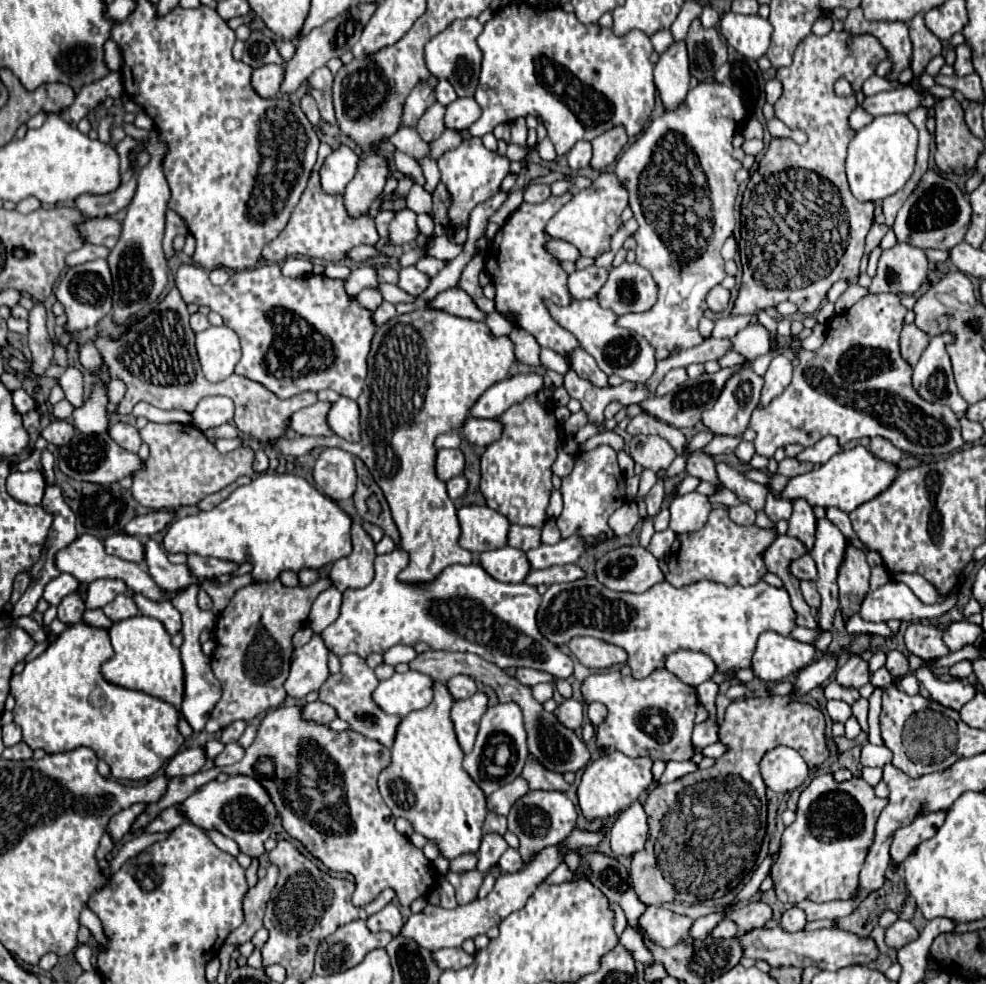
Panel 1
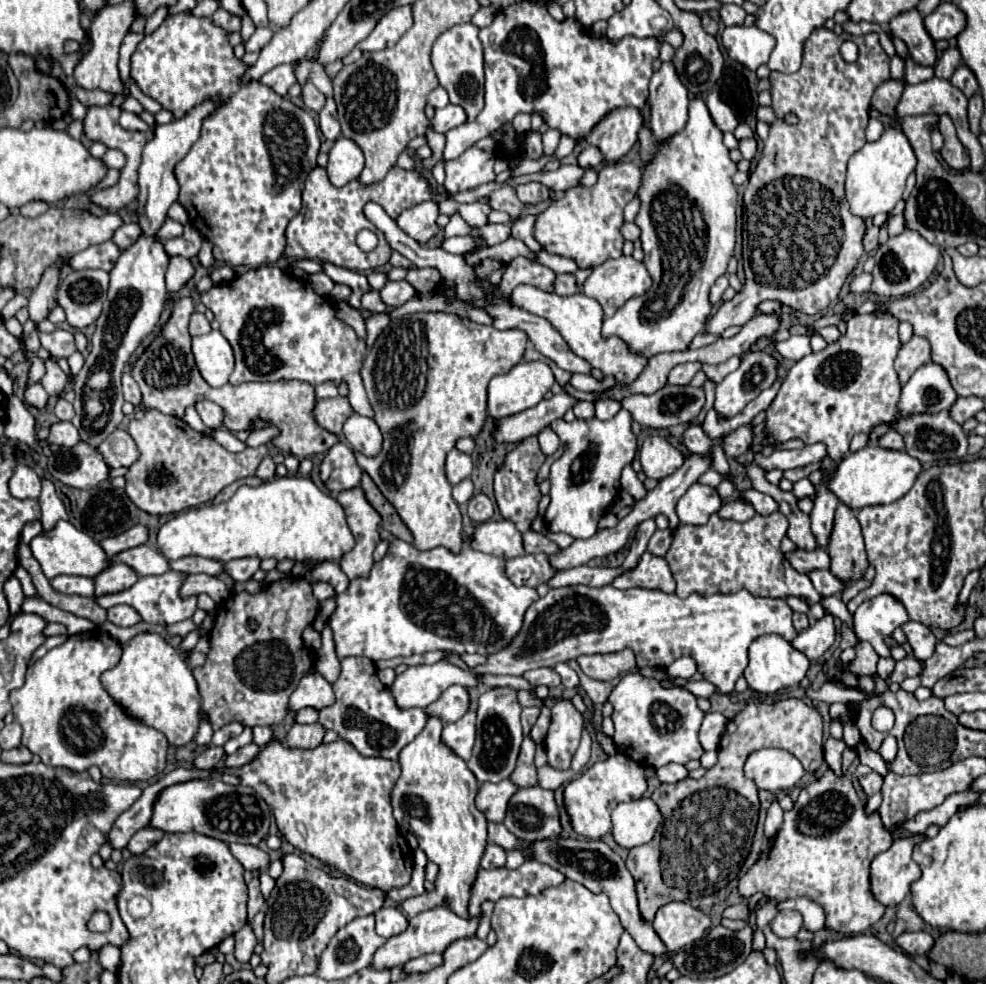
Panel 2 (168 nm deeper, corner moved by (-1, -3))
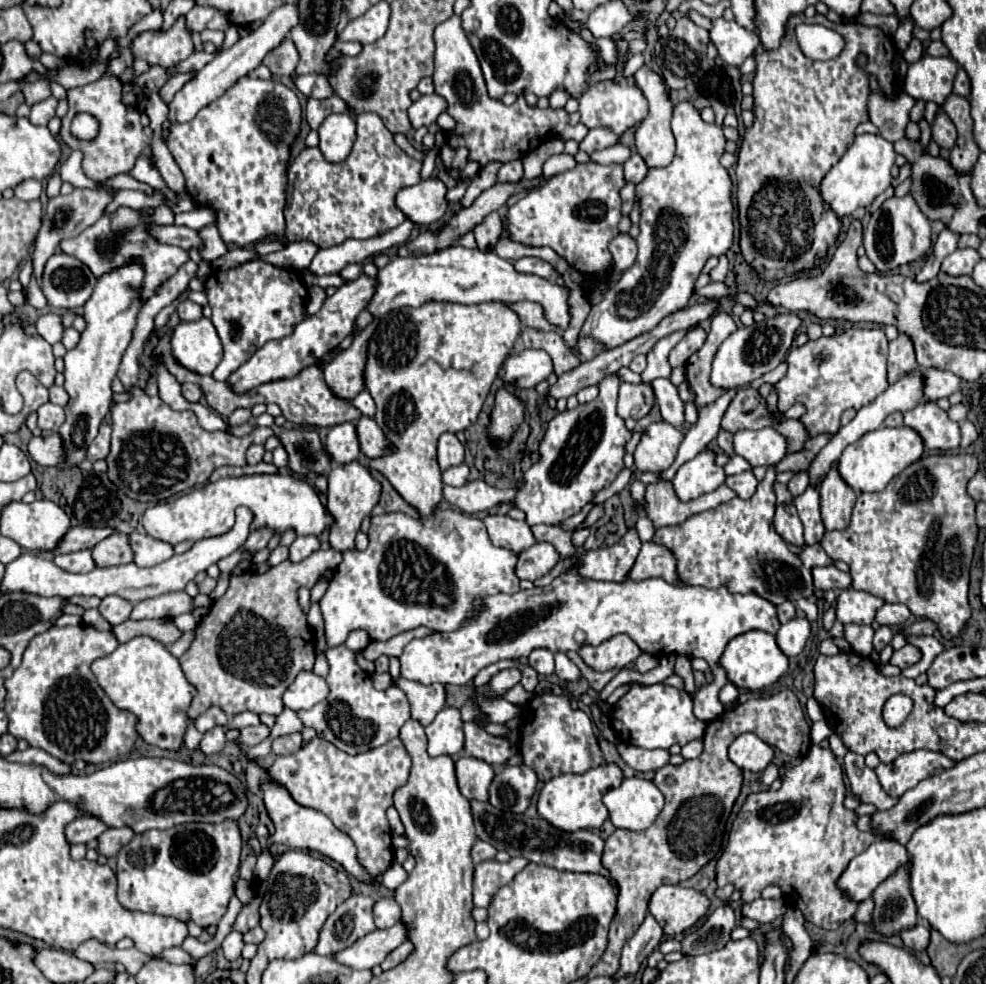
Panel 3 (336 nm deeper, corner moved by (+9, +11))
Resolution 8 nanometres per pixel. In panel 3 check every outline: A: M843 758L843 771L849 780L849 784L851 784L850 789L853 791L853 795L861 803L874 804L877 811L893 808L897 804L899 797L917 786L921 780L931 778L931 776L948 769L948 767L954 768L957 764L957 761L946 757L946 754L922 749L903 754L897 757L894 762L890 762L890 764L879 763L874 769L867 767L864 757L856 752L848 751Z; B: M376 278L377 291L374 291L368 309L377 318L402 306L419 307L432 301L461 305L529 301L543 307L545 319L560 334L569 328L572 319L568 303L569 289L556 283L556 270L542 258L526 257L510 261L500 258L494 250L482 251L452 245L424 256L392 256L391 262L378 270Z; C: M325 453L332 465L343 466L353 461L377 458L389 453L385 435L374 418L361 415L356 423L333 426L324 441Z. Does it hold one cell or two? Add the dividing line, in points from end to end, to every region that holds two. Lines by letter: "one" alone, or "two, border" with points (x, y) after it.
A: two, border (874, 769), (874, 774), (882, 789), (897, 799)
B: two, border (512, 261), (512, 265), (521, 272), (532, 273), (554, 280)
C: two, border (354, 423), (357, 440), (361, 456)

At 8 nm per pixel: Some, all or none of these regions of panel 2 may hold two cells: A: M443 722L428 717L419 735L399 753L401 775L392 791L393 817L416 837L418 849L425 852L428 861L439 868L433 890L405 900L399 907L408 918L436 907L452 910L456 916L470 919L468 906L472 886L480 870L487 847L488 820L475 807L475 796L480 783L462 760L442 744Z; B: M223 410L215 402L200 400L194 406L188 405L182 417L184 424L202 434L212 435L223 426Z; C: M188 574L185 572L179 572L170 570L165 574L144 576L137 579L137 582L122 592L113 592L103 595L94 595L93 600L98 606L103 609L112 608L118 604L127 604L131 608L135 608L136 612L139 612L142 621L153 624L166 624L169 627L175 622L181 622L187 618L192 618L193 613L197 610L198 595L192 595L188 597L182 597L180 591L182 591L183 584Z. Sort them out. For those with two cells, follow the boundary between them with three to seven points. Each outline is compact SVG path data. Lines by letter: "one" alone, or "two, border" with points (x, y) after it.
A: one
B: two, border (194, 406), (194, 410), (200, 419), (214, 429)
C: one

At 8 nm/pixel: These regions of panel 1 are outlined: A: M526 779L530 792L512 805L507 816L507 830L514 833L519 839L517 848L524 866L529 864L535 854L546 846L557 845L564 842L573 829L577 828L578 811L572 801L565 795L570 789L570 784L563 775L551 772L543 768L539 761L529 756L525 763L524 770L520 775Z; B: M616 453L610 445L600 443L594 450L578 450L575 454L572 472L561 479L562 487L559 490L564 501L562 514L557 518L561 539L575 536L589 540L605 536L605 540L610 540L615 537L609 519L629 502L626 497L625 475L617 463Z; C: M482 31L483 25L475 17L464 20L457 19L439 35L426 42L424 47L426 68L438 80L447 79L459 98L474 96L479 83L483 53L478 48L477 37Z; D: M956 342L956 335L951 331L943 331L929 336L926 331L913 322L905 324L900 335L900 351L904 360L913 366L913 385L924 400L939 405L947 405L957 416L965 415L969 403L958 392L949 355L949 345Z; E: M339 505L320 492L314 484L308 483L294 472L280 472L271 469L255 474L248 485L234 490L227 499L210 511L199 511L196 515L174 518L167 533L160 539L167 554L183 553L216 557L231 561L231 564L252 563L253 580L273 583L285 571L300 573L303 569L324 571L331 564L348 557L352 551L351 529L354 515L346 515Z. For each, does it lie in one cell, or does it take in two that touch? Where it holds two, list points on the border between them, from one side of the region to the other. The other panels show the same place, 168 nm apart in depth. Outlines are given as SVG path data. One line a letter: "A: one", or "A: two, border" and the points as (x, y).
A: two, border (531, 790), (558, 790), (565, 793)
B: one
C: one
D: two, border (929, 336), (927, 344), (914, 366)
E: one

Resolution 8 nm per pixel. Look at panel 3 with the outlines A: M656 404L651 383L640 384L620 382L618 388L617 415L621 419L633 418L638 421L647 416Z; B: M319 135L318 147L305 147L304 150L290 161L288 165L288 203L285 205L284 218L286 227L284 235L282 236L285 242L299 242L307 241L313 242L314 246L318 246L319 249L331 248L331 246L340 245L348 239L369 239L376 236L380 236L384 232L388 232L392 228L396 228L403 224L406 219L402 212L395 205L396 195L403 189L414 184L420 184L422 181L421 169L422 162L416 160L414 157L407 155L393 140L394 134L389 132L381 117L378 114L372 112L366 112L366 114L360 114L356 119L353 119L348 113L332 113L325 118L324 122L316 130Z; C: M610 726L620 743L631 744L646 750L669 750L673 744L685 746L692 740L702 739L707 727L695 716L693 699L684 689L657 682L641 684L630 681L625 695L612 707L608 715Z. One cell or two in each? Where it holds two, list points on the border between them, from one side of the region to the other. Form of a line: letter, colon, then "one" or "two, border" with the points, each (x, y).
A: one
B: two, border (356, 119), (356, 138), (343, 161), (329, 162), (318, 147)
C: one

